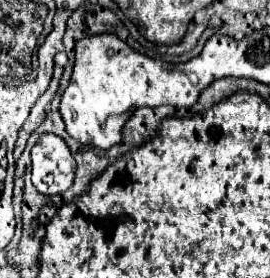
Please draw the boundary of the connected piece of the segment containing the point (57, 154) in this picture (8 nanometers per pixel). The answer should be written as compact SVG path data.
M43 133L31 149L31 161L31 181L39 193L51 197L71 187L75 159L71 157L71 151L61 137Z

